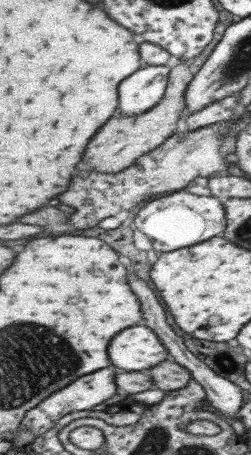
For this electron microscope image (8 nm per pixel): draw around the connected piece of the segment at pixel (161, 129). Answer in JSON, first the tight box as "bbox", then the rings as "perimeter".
{"bbox":[85,58,194,173],"perimeter":[[[179,58],[177,64],[171,68],[170,85],[167,86],[161,102],[139,116],[118,113],[111,118],[111,122],[107,122],[107,126],[103,126],[99,134],[95,134],[95,142],[91,142],[91,146],[87,148],[85,162],[89,162],[97,171],[118,173],[129,169],[143,155],[159,148],[177,130],[177,122],[187,108],[186,92],[193,82],[194,73],[190,62]]]}

